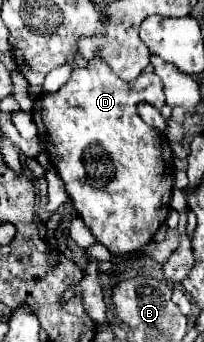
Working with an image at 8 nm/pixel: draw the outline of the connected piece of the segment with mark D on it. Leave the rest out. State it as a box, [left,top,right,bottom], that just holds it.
[32,59,174,257]

